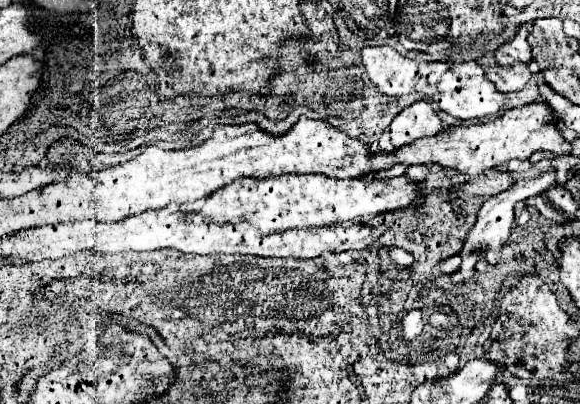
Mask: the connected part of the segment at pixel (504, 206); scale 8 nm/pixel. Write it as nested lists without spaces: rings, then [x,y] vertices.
[[[548,171],[548,173],[544,173],[544,175],[540,175],[540,177],[534,177],[534,179],[530,179],[530,177],[518,179],[510,189],[506,189],[506,191],[502,191],[502,193],[498,193],[498,195],[492,195],[488,201],[484,201],[484,205],[482,205],[480,211],[478,211],[476,225],[474,225],[472,231],[468,233],[468,239],[466,239],[462,251],[460,251],[460,255],[462,255],[462,265],[460,265],[460,269],[452,275],[452,283],[460,283],[460,281],[468,279],[468,277],[474,273],[474,263],[478,261],[476,251],[480,251],[480,249],[484,251],[482,257],[484,257],[486,261],[498,263],[498,261],[500,261],[498,249],[506,243],[506,239],[508,239],[508,235],[510,235],[510,229],[512,229],[510,219],[514,217],[514,207],[516,207],[520,201],[524,201],[524,199],[528,199],[528,197],[536,197],[536,195],[540,195],[540,193],[544,193],[544,191],[548,191],[550,187],[556,187],[556,185],[558,185],[556,173],[554,173],[554,171]]]

